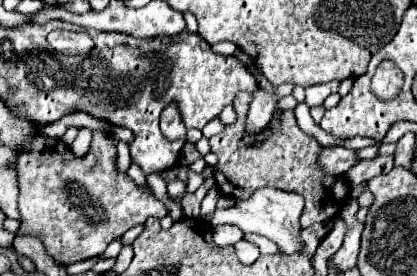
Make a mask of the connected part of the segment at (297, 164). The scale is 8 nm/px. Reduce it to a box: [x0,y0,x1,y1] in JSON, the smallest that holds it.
[209,93,349,227]

